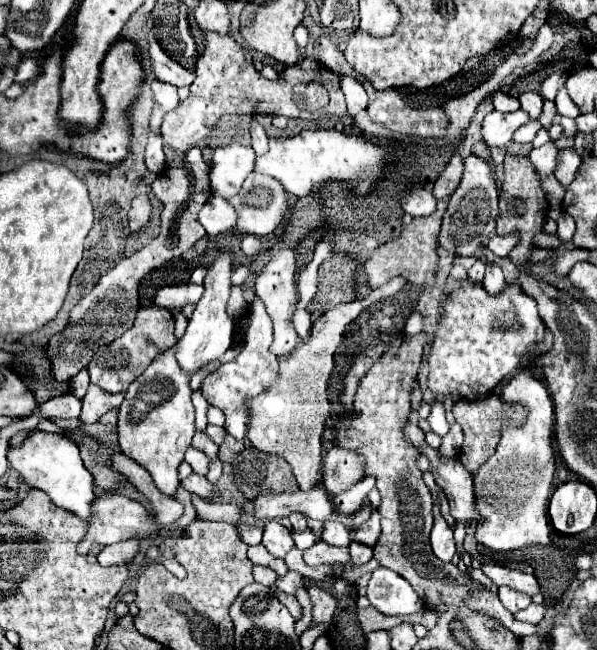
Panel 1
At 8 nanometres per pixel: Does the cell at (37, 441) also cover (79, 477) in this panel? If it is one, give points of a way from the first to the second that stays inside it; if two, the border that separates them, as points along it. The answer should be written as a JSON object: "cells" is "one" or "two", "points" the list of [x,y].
{"cells":"one","points":[[59,455]]}

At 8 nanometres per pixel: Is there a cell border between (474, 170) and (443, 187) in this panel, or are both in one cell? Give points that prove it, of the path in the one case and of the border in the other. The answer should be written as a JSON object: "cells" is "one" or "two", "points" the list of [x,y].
{"cells":"two","points":[[449,197],[453,195],[453,192],[455,192],[455,190],[459,187],[459,184],[461,183],[464,174],[464,160]]}

